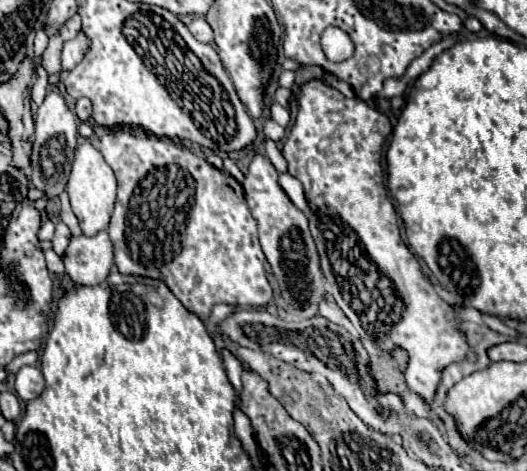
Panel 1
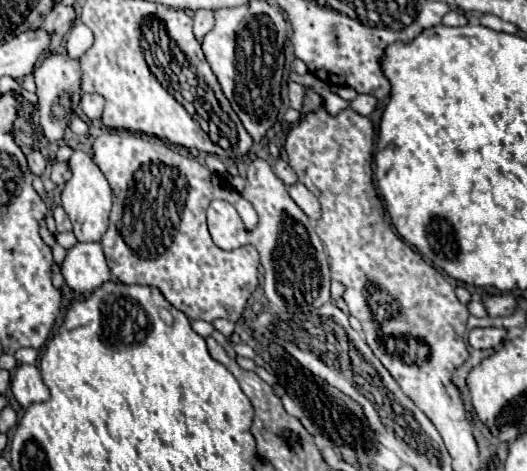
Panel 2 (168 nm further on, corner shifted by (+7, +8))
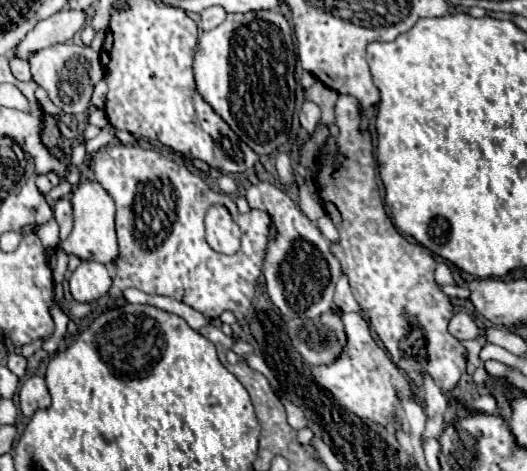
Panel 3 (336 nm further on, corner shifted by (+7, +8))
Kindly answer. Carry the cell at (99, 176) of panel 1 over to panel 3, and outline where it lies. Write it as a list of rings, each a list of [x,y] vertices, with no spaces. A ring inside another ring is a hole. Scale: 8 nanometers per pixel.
[[[82,180],[72,190],[72,206],[74,206],[74,228],[66,240],[60,240],[60,248],[70,256],[78,256],[80,260],[94,260],[102,264],[112,264],[118,256],[118,242],[114,230],[114,204],[108,192],[100,188],[100,184],[92,180]]]

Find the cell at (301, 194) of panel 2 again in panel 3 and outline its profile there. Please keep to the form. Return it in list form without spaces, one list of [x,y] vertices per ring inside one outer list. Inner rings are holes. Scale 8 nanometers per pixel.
[[[324,216],[324,220],[318,220],[316,224],[318,224],[320,232],[322,232],[330,242],[338,242],[338,230],[336,230],[336,226],[332,224],[332,220],[330,220],[328,216]]]

